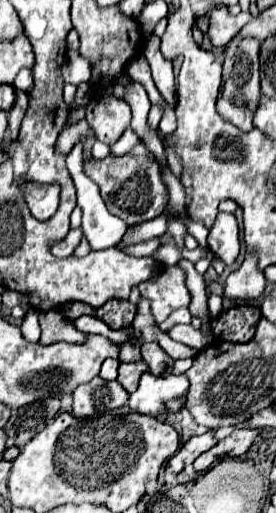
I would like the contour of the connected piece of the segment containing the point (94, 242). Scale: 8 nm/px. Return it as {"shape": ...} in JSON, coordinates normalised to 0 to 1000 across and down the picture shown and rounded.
{"shape":[[[286,273],[286,277],[257,288],[257,296],[243,300],[243,327],[250,327],[250,339],[257,339],[264,359],[272,359],[272,366],[279,366],[279,402],[301,409],[293,448],[301,448],[308,464],[322,468],[330,487],[373,487],[373,483],[417,480],[417,476],[438,468],[438,460],[446,460],[453,448],[460,448],[460,437],[453,437],[438,425],[409,421],[409,417],[388,409],[380,394],[366,390],[366,378],[359,378],[351,359],[337,359],[337,351],[322,351],[322,347],[301,339],[301,281],[308,281],[308,273]]]}

